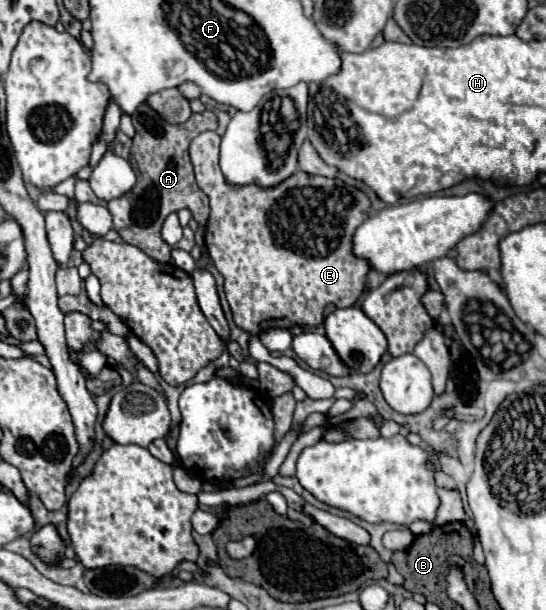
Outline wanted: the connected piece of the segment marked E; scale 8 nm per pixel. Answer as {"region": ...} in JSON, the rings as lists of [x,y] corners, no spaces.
{"region":[[[206,134],[200,140],[196,136],[190,144],[190,158],[196,182],[210,198],[212,210],[204,240],[214,266],[224,276],[224,292],[232,306],[234,322],[248,334],[260,334],[274,326],[318,326],[322,324],[326,304],[334,304],[338,308],[352,306],[360,298],[370,272],[370,262],[352,252],[352,236],[370,216],[370,198],[340,178],[310,176],[300,170],[276,188],[228,188],[218,166],[218,146],[220,136],[216,134]]]}

